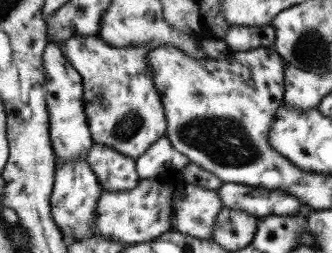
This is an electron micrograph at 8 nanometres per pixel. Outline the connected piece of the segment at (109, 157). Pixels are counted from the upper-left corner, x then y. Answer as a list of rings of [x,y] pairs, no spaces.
[[[93,142],[86,160],[105,191],[131,191],[139,184],[136,159],[109,146]]]

